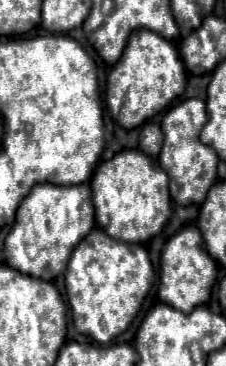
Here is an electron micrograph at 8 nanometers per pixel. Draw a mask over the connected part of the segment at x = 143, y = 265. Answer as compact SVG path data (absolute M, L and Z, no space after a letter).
M94 228L70 254L66 268L66 292L72 320L80 334L106 344L122 334L140 310L154 278L152 262L142 244L126 244Z

